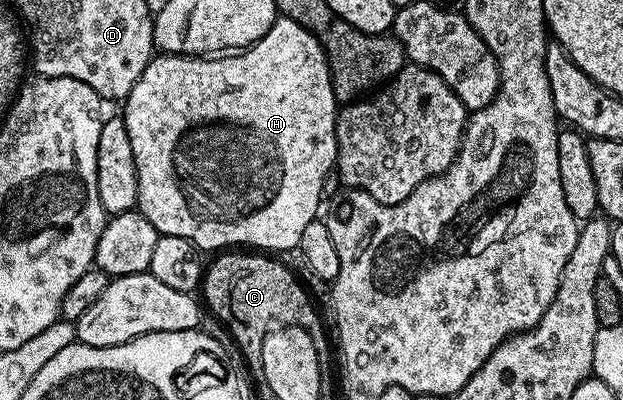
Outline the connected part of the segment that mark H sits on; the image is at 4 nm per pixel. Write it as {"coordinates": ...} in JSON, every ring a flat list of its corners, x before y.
{"coordinates":[[279,17,271,25,271,29,262,39,255,41,253,46,238,50,236,53,225,53,220,57,202,57,200,55,166,55,164,53,154,54,149,60,147,69,143,69,143,73,139,77,139,81,135,81,135,85,131,89,131,93,123,100,123,118,127,125,127,137,131,137,131,153,135,153,135,173,137,174,137,206,136,210,141,212,143,217,147,217,147,221,151,221,151,225,155,225,158,236,170,235,171,237,183,237,190,239,193,246,202,252,213,251,220,252,222,249,233,249,240,245,245,249,260,249,265,253,281,253,277,251,289,251,300,248,301,238,303,237,303,229,307,229,307,225,311,225,311,221,318,218,319,211,317,206,321,203,321,190,325,187,325,178,331,175,337,161,337,138,335,137,335,125,337,124,337,113,339,110,339,101,333,92,333,82,331,81,331,73,329,72,329,58,325,56,323,45,314,35,308,31,303,25,299,25,290,19]]}

